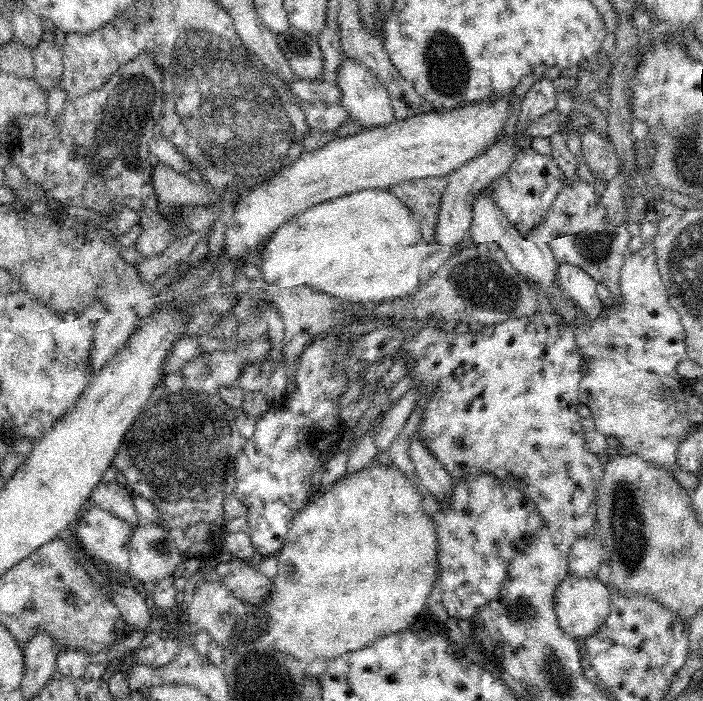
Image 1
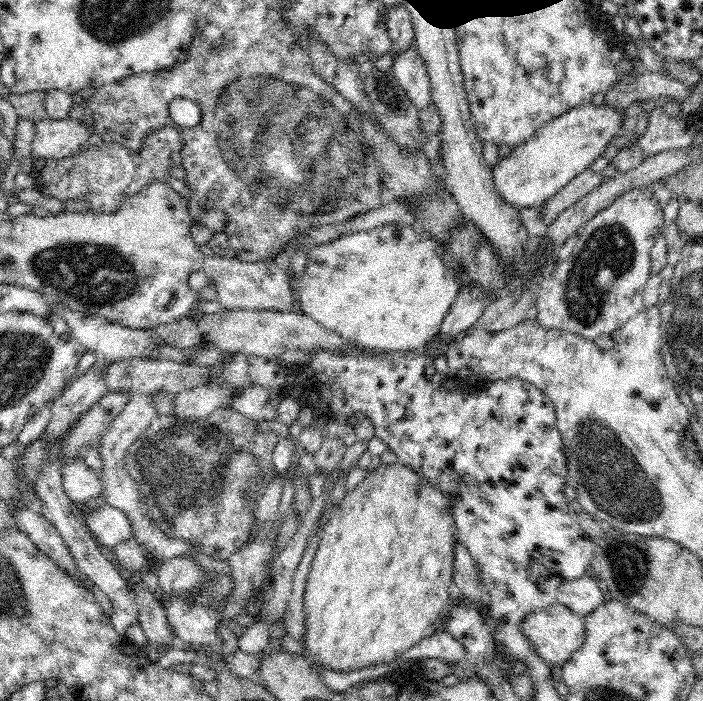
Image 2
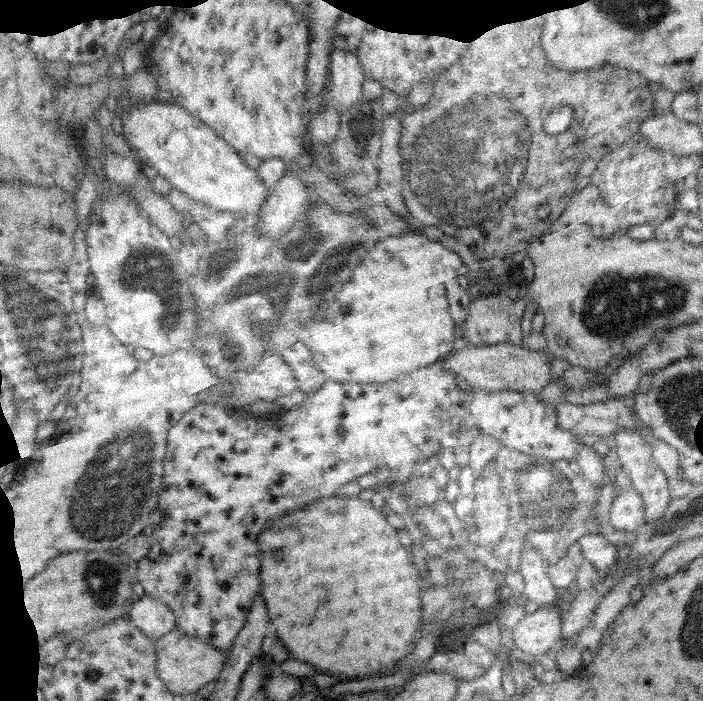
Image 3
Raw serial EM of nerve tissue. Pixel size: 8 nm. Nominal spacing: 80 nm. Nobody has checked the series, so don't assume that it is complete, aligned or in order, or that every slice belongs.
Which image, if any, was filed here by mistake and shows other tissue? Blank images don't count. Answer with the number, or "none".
none

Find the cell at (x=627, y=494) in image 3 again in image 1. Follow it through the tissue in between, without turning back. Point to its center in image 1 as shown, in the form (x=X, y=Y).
(x=112, y=498)

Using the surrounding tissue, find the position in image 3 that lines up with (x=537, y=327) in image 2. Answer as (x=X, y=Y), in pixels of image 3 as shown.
(x=223, y=340)

